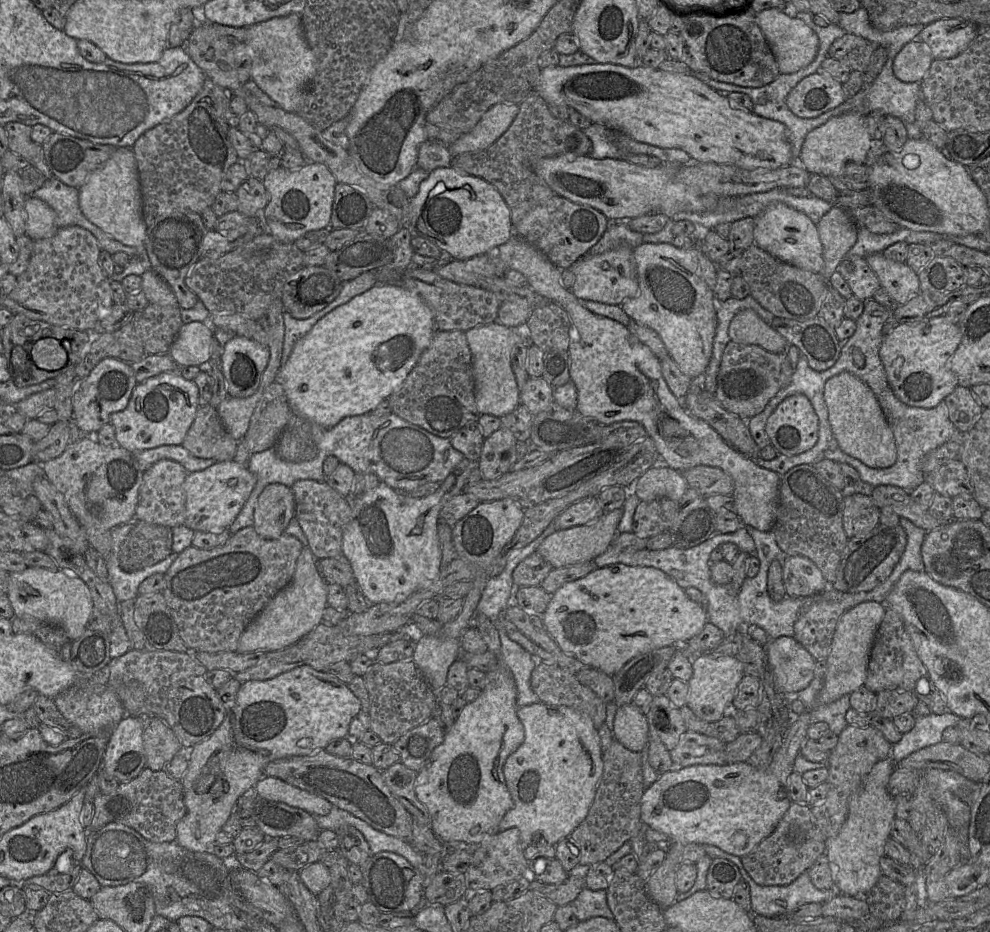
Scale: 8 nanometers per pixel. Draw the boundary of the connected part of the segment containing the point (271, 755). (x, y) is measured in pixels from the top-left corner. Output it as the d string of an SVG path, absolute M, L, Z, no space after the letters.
M306 665L269 680L242 683L235 705L227 710L221 725L208 739L189 750L188 768L181 781L186 813L177 823L175 841L190 851L210 851L216 844L217 834L236 811L239 798L254 790L256 783L264 777L264 768L269 762L313 755L324 750L333 740L348 737L350 723L360 711L360 700L348 688L348 684L332 674L316 671Z

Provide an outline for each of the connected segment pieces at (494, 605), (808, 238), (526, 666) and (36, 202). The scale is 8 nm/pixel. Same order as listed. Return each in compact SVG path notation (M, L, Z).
M555 524L548 526L543 533L525 548L514 551L509 556L507 563L497 576L486 581L485 588L478 602L477 613L487 616L493 623L498 620L498 615L508 606L517 605L516 590L512 574L517 565L530 557L542 543L542 541L556 531Z
M772 204L755 218L754 241L758 247L783 262L821 274L824 258L817 224L786 204Z
M498 628L501 641L500 663L511 673L516 689L518 707L539 703L540 699L531 688L531 674L537 659L512 641L503 628Z
M27 197L24 203L27 214L25 235L33 241L53 236L57 232L54 210L42 200Z

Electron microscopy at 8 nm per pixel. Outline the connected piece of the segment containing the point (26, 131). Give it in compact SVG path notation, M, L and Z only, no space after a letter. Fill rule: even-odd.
M18 122L6 123L4 128L8 136L8 150L22 156L29 165L34 165L49 179L53 175L45 162L42 144L31 139L32 127Z

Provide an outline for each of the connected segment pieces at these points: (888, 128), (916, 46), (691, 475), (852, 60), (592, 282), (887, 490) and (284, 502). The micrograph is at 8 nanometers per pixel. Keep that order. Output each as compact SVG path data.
M871 112L866 118L868 134L882 140L889 151L899 151L908 139L904 122L883 112Z
M912 40L895 56L893 73L902 82L921 82L933 60L927 44L921 40Z
M698 465L684 470L681 473L688 485L696 489L701 495L733 495L733 479L721 468Z
M846 33L830 46L828 57L847 64L852 70L864 73L877 47L882 47L854 34Z
M621 246L602 254L585 255L570 267L570 270L575 275L571 291L578 299L621 306L624 301L636 297L639 293L632 248Z
M894 485L875 486L871 498L878 508L890 506L900 517L929 532L941 526L927 509L921 508L911 497L911 492Z
M270 484L258 497L253 528L264 539L277 539L295 518L295 500L291 487Z

